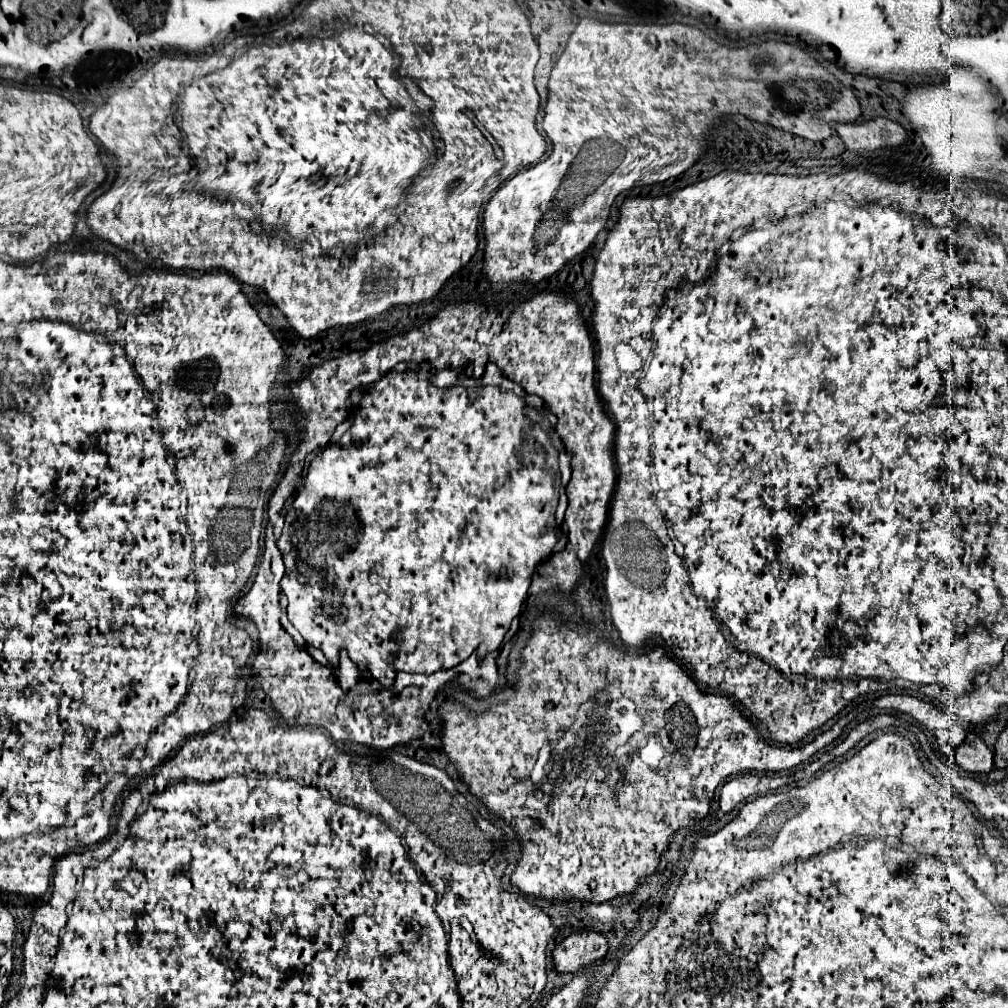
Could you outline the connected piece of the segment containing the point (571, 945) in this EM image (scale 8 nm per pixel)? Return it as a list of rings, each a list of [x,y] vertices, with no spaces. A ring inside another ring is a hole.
[[[593,929],[575,931],[553,951],[553,965],[559,973],[577,973],[581,967],[605,957],[607,937]]]

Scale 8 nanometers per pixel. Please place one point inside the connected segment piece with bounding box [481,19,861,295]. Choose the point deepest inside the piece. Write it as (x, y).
(619, 109)

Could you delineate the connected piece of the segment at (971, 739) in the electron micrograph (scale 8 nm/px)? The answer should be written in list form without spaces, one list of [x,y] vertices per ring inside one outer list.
[[[969,733],[965,743],[957,749],[957,763],[969,773],[989,773],[993,769],[993,751],[977,733]]]

